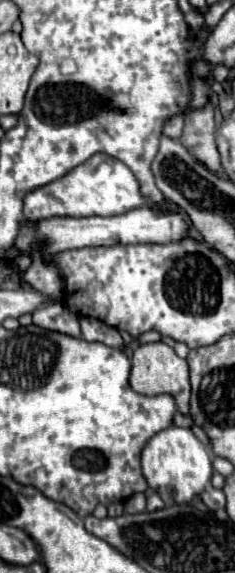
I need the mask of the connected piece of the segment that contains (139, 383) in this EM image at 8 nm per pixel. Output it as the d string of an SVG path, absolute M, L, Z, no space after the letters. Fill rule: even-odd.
M163 341L157 343L145 343L139 345L131 357L131 387L137 393L143 395L161 395L161 393L169 393L175 397L177 407L181 413L189 413L189 397L191 397L191 385L189 385L189 365L185 359L181 359L173 347L169 347Z

